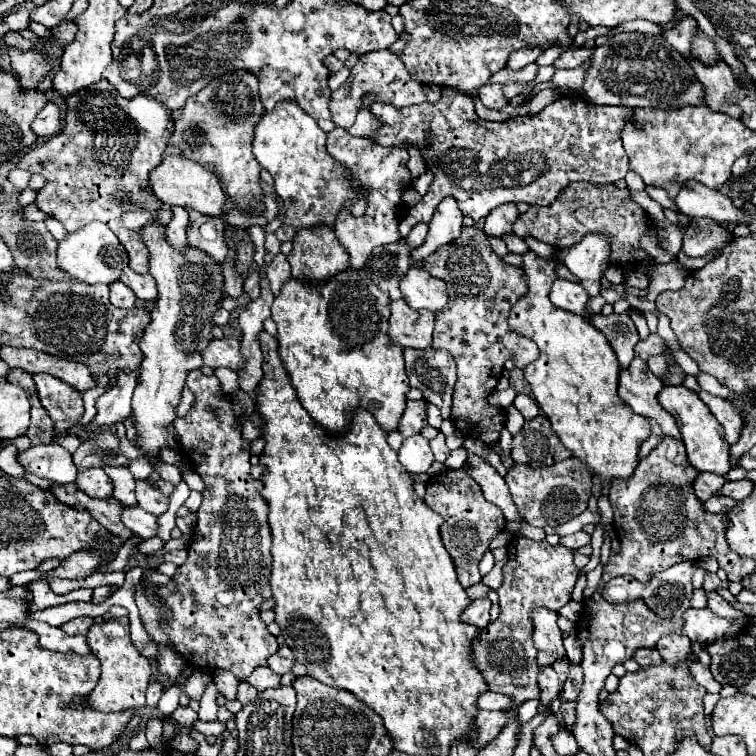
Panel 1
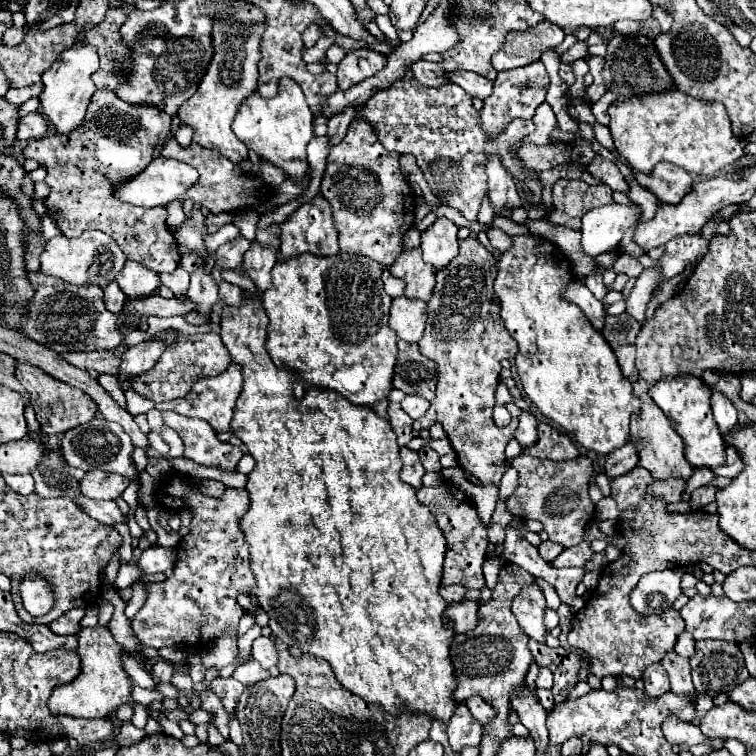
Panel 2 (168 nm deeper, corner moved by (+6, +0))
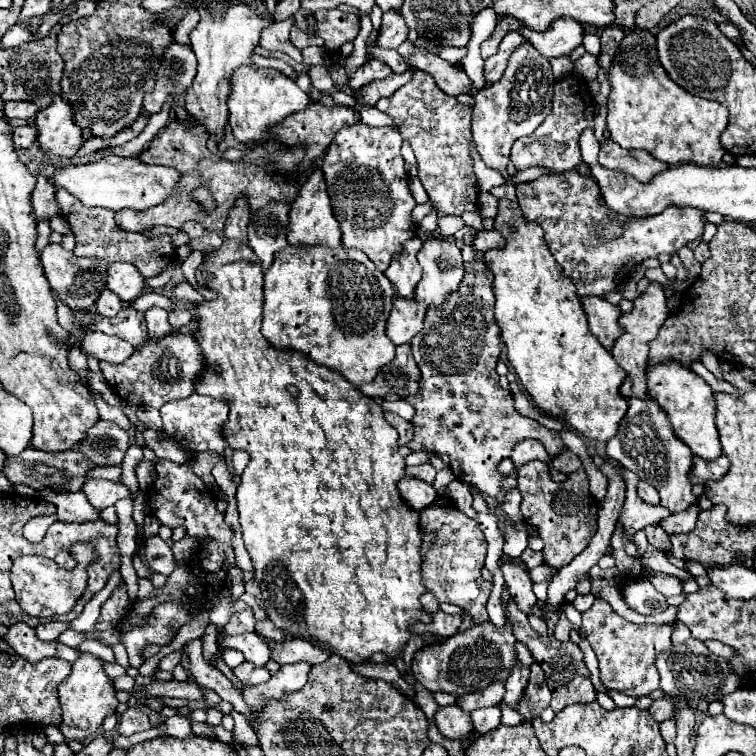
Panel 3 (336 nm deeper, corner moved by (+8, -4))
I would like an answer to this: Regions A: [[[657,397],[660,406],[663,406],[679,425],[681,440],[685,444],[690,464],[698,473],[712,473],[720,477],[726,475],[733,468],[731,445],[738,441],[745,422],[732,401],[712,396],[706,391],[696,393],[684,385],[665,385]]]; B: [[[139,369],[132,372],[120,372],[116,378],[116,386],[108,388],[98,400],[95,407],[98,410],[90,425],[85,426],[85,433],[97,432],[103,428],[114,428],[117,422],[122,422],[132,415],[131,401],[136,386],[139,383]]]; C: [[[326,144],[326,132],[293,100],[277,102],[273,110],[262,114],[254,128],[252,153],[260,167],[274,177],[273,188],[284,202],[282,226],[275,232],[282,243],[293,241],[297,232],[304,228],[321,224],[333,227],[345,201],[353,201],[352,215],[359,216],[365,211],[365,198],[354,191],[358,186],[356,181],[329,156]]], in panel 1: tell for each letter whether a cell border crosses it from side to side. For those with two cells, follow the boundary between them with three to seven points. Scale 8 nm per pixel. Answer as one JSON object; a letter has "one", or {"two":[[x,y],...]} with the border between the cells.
{"A":{"two":[[698,393],[697,396],[715,417],[722,428],[725,440],[730,445]]},"B":"one","C":"one"}

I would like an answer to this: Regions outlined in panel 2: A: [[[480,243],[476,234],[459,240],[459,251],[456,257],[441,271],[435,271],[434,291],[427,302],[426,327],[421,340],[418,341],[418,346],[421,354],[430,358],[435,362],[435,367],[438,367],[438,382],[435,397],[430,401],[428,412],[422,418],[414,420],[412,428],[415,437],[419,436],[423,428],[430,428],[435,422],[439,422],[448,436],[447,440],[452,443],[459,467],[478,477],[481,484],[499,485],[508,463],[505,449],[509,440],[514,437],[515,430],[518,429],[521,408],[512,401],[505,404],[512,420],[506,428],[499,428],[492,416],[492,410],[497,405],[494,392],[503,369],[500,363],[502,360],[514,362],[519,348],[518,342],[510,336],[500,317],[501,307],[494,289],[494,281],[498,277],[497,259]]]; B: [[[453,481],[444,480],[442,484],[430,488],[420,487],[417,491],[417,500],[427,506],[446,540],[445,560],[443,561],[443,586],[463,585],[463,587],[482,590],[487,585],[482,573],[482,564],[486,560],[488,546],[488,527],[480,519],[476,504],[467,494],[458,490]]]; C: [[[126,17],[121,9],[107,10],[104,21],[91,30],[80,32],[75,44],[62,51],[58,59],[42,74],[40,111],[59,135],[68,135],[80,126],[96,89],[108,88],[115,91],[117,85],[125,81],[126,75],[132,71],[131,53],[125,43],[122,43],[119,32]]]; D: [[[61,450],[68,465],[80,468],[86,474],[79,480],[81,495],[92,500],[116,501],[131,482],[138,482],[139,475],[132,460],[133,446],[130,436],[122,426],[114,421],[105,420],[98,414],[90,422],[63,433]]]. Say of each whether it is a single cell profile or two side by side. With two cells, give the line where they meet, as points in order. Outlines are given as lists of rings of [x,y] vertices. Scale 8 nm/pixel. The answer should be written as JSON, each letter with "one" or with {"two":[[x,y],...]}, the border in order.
{"A":"one","B":"one","C":{"two":[[77,41],[88,42],[96,49],[98,66],[91,74],[91,80],[97,88]]},"D":{"two":[[86,472],[95,468],[111,471],[123,475],[130,482]]}}

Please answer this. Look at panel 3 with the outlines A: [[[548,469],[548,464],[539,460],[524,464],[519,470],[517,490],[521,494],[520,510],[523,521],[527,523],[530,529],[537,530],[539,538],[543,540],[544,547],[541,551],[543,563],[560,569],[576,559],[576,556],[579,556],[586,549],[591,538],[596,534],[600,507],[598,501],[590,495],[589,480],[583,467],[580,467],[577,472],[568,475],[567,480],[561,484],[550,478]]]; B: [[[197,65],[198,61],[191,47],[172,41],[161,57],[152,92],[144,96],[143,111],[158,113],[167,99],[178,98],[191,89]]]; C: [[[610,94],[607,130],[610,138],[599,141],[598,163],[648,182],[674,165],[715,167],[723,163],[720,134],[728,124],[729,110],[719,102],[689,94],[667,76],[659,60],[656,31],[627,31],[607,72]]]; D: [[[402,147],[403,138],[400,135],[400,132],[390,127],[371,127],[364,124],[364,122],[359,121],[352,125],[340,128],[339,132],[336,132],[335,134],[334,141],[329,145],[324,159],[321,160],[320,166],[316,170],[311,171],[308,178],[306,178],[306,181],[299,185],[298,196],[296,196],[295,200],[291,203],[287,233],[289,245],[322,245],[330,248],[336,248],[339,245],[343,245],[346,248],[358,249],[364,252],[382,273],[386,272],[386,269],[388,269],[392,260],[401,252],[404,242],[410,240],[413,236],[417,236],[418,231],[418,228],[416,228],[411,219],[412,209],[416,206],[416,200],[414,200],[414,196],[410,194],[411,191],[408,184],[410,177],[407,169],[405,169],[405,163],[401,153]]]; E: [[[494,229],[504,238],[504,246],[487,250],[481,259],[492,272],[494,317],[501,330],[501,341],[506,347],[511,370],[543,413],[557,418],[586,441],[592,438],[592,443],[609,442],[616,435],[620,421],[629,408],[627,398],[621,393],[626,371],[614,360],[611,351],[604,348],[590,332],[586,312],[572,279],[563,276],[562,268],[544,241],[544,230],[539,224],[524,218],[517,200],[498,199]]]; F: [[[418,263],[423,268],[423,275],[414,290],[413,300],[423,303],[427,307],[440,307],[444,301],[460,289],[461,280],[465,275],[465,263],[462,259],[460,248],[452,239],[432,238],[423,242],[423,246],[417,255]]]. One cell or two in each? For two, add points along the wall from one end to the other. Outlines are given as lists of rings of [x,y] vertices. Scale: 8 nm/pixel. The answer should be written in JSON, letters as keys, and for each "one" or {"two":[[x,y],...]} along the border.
{"A":"one","B":"one","C":{"two":[[610,137],[624,148],[646,150],[669,166]]},"D":{"two":[[320,166],[333,217],[341,231],[341,244]]},"E":"one","F":"one"}

